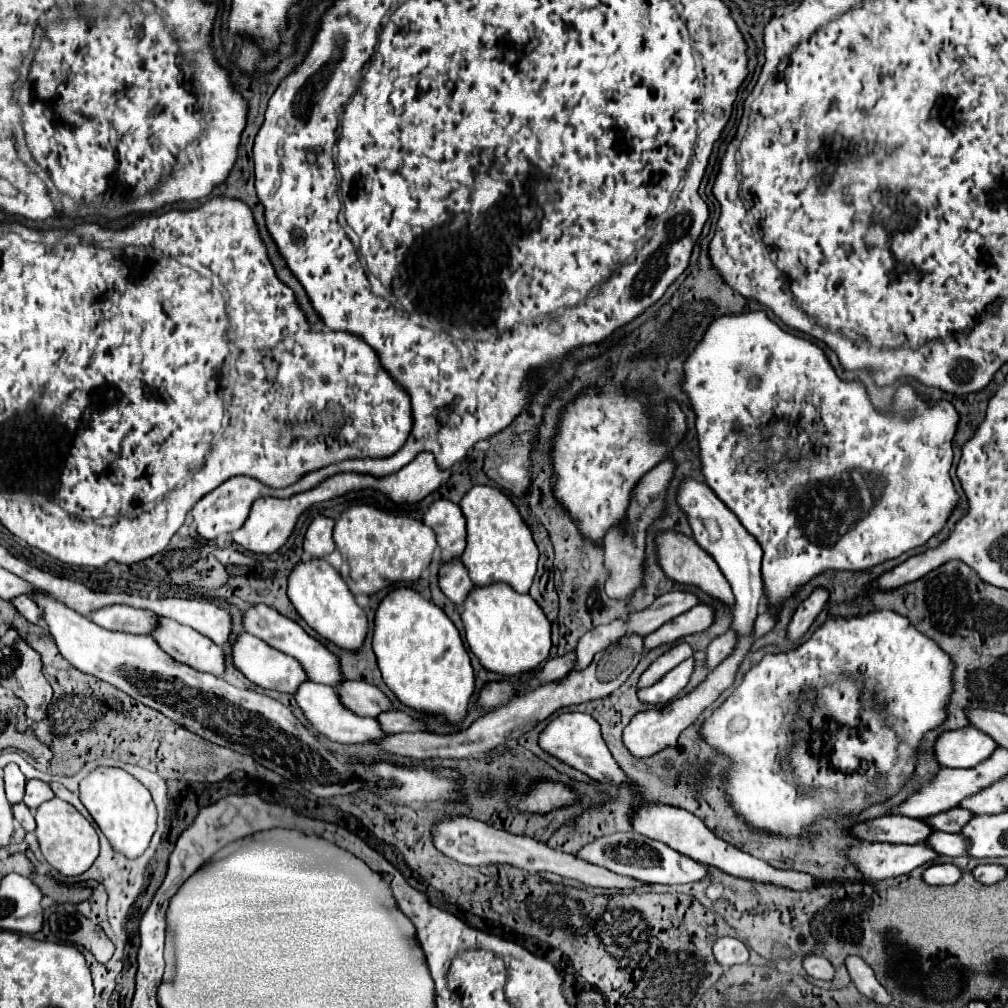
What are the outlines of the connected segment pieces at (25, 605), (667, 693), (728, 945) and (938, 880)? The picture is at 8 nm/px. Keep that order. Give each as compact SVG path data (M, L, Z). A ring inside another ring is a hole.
M18 596L12 600L16 610L32 624L40 624L44 626L44 618L42 618L42 612L40 612L40 606L36 604L36 600L32 600L30 596Z
M692 658L684 660L680 666L670 670L658 684L654 684L650 688L642 688L640 690L640 702L644 702L644 704L666 704L666 702L670 702L688 684L692 668L694 668L694 660Z
M724 936L724 938L716 940L716 944L714 944L714 956L716 956L716 960L724 968L728 968L732 964L744 964L744 962L748 962L748 948L738 938Z
M932 864L922 872L922 880L932 886L942 886L942 884L954 884L960 878L960 868L954 864Z

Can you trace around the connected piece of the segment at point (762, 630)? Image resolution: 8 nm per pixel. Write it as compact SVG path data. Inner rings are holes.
M770 612L758 614L758 618L756 618L756 622L754 622L754 636L758 638L758 636L766 634L768 630L772 630L774 624L776 624L776 620L774 620L774 616L772 616Z

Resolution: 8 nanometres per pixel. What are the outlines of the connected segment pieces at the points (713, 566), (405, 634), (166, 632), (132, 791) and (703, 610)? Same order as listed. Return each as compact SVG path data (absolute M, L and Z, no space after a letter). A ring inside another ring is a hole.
M664 530L664 532L658 532L656 538L656 558L658 558L658 566L664 570L664 574L674 580L676 584L684 584L684 586L694 586L698 588L700 592L708 594L710 598L716 598L718 602L722 602L724 606L732 608L734 604L734 596L732 596L732 590L730 590L730 584L726 582L724 574L720 572L718 564L712 560L710 554L706 554L696 542L694 538L682 534L682 532L676 532L676 530Z
M406 586L388 592L376 608L372 650L386 686L402 704L420 712L442 714L450 722L458 722L466 716L466 708L474 692L470 656L458 628L432 600L426 600Z
M160 618L160 626L152 634L152 638L166 654L170 654L182 664L188 664L200 672L208 672L220 678L226 672L224 650L194 628L182 626L168 618Z
M98 766L80 782L80 802L90 812L90 816L94 818L94 822L104 832L104 836L116 852L122 852L126 858L138 858L148 848L148 842L156 830L156 806L152 802L150 792L134 776L126 774L122 768Z
M698 604L698 606L690 608L688 612L670 620L668 624L662 624L652 634L648 634L644 638L644 652L650 652L650 650L664 646L664 644L672 644L684 636L702 632L712 624L712 620L714 620L714 610L706 604Z

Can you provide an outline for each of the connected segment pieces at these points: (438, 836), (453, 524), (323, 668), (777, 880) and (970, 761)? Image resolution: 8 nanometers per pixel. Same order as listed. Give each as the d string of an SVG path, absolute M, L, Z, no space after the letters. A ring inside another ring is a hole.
M466 816L444 818L444 820L436 822L434 828L432 828L432 836L434 836L434 846L442 854L446 854L448 858L452 858L452 860L456 860L460 864L470 864L470 866L510 864L510 866L516 866L516 868L522 868L522 870L528 870L528 872L548 870L548 872L578 880L578 882L582 882L586 886L602 886L602 888L612 888L612 886L616 886L616 888L634 888L634 886L642 884L642 882L636 882L634 878L614 874L614 872L610 872L606 868L600 868L600 866L592 866L586 860L580 860L576 856L552 850L544 842L538 842L534 838L514 836L514 834L508 834L506 830L494 828L490 824L484 824L480 820L472 820L472 818L466 818Z
M450 500L432 502L430 510L424 514L424 524L436 532L442 560L460 558L466 544L466 522L458 504Z
M258 604L258 606L250 608L248 612L244 612L244 628L246 628L248 634L258 636L260 640L264 640L266 644L270 644L272 648L276 648L276 650L280 650L280 652L296 658L302 664L302 668L306 670L306 674L308 674L308 678L312 682L328 684L328 686L334 686L334 688L340 682L344 682L344 674L340 672L340 664L336 660L336 654L332 654L322 642L318 642L316 638L312 638L310 634L306 634L306 630L298 622L294 622L294 620L278 614L270 606Z
M642 804L640 812L634 816L634 830L652 838L652 840L660 840L664 844L668 844L670 848L674 848L680 854L686 854L694 860L700 860L704 864L712 864L732 876L740 876L740 878L748 878L748 880L756 880L756 882L768 882L768 884L778 884L778 886L788 886L792 890L806 890L814 886L814 880L808 874L800 874L800 872L784 872L784 870L776 870L770 864L766 864L764 860L752 858L750 854L726 844L724 840L716 838L694 814L680 810L680 808L672 808L666 804Z
M972 726L960 730L946 730L936 738L934 758L940 766L972 768L986 760L998 744Z

